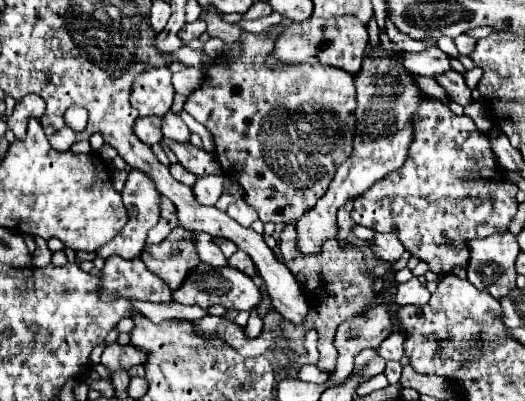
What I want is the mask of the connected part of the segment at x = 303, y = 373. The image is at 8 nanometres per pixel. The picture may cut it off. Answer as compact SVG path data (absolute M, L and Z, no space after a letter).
M304 365L298 371L298 377L302 381L310 381L310 383L326 383L330 379L330 373L322 373L322 369L318 369L316 365Z

